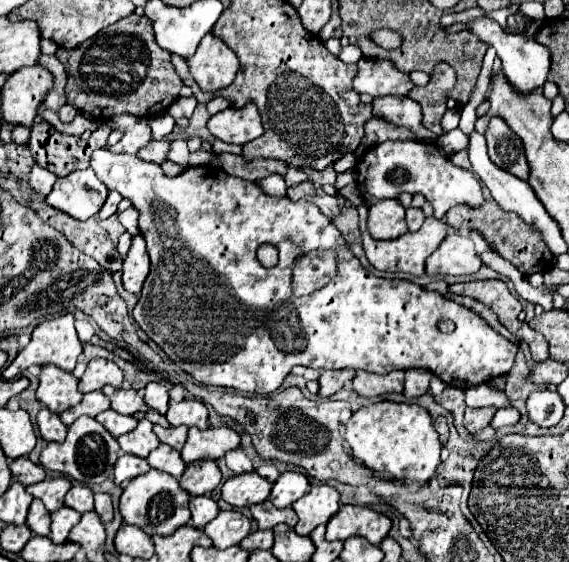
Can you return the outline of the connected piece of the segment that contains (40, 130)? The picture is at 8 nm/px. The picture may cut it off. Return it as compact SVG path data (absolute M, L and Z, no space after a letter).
M39 122L33 126L31 130L31 140L29 140L29 150L31 154L35 156L35 162L43 168L49 168L55 176L63 178L67 176L69 172L75 172L75 170L81 170L81 168L89 168L89 160L91 160L91 154L99 148L105 148L107 146L107 136L109 136L111 128L101 124L99 130L95 130L91 134L89 140L81 140L79 136L67 136L67 134L59 134L55 128L51 128L47 122Z

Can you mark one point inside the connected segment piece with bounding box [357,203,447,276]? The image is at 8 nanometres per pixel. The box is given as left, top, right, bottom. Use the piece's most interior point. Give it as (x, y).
(408, 253)

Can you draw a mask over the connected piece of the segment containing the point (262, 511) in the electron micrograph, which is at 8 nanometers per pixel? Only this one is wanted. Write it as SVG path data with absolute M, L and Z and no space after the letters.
M263 502L263 504L255 504L249 508L253 518L257 520L257 526L261 530L269 530L277 524L287 524L287 526L295 526L297 524L297 514L291 510L291 508L285 508L285 510L279 510L279 508L273 508L271 502Z

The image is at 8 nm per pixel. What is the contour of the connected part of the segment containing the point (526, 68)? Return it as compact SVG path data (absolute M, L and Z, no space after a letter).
M479 18L469 22L471 30L489 46L497 48L497 54L501 58L503 64L503 74L509 80L509 84L519 92L519 94L529 94L537 88L541 88L547 80L549 74L549 66L551 66L551 56L549 56L549 48L545 48L543 44L537 44L533 38L523 38L517 34L507 34L495 20L491 18Z

